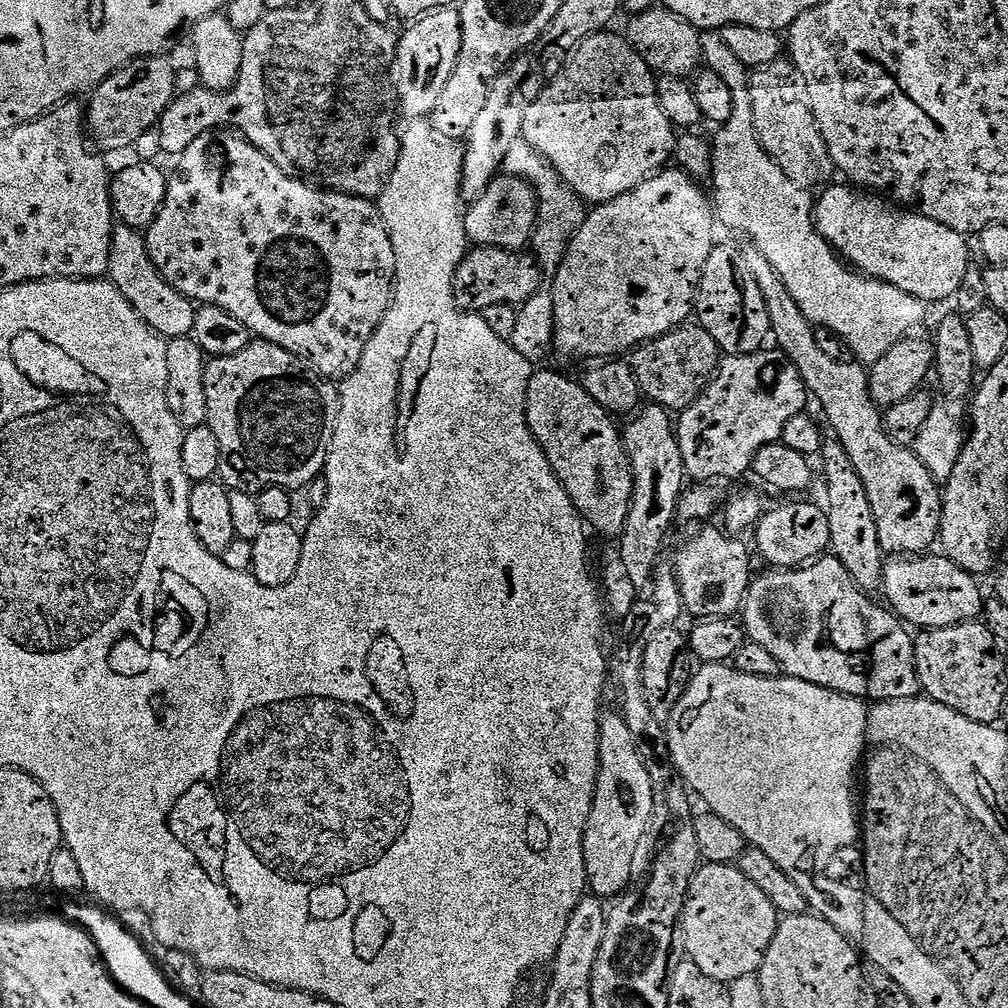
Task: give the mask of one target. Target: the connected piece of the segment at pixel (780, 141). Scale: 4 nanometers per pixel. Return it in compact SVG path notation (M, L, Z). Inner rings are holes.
M781 58L764 68L755 69L750 76L748 96L754 110L756 137L779 168L801 188L812 190L815 189L815 184L827 185L833 179L831 178L832 172L834 173L832 155L828 143L822 138L822 130L818 126L816 116L812 113L812 105L806 99L806 89L800 79L800 71L796 69L791 59Z

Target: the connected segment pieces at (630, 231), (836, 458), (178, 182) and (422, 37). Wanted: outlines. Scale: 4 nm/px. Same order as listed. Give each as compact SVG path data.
M668 166L651 176L646 182L642 182L634 190L622 194L605 204L595 205L585 215L584 225L575 232L568 244L568 250L564 254L564 261L556 269L551 277L552 305L554 306L554 326L556 327L556 338L554 348L557 353L569 356L572 360L588 360L587 362L603 362L609 358L620 358L631 353L649 340L656 340L667 332L673 332L675 328L685 323L687 316L691 317L696 302L696 290L700 286L700 276L704 273L706 258L710 258L712 249L717 243L716 224L717 217L714 215L714 204L703 192L701 185L693 180L683 168L679 166Z
M833 443L827 449L828 457L824 460L824 480L828 483L828 504L826 511L830 518L831 551L839 556L846 570L854 578L859 588L872 594L884 583L884 565L886 553L882 550L878 538L878 526L874 518L874 510L870 506L870 498L866 494L866 486L854 462L848 457L843 445Z
M228 134L224 140L224 152L216 152L212 157L208 157L208 152L204 149L205 141L198 139L189 146L188 149L182 155L182 159L179 161L180 169L176 173L171 173L168 182L168 193L164 199L164 205L160 213L156 215L156 221L152 223L146 230L146 239L148 241L148 253L150 254L152 261L158 270L164 275L166 280L174 285L177 290L180 291L187 300L195 302L197 305L203 306L209 304L210 306L218 306L222 310L226 310L230 314L234 314L234 318L238 318L238 322L242 322L246 327L250 329L253 337L261 340L269 340L271 344L277 344L285 348L287 352L292 352L297 358L307 362L311 367L315 368L321 376L327 378L332 382L343 382L347 380L349 374L353 372L356 367L362 362L362 354L366 350L366 346L370 342L372 335L378 330L378 326L384 321L384 316L388 313L388 307L392 305L392 293L394 291L394 285L396 283L396 255L394 254L394 246L392 245L392 239L388 233L388 228L384 225L384 219L380 217L380 209L371 199L362 196L347 196L344 192L334 192L331 190L325 190L307 180L302 180L294 176L287 176L282 169L278 167L265 154L262 150L258 150L250 141L245 140L243 136L239 134Z
M438 8L415 21L413 28L408 28L399 37L396 46L396 62L394 77L400 81L401 110L408 118L428 118L438 106L442 98L442 90L446 90L446 82L450 82L450 74L454 74L454 66L460 57L462 46L462 22L456 8Z

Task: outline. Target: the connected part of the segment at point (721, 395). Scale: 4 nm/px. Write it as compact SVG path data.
M761 350L745 356L725 355L720 361L715 376L708 382L704 393L690 407L679 413L674 431L680 443L684 459L684 471L696 482L719 482L732 480L751 469L758 450L767 444L775 444L783 437L786 422L805 411L804 403L810 400L810 393L800 372L783 352Z

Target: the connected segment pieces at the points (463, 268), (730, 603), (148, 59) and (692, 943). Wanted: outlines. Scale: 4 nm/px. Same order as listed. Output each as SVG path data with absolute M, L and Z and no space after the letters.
M476 246L458 266L456 271L456 301L461 308L477 314L483 313L486 306L525 304L535 292L541 291L540 261L531 251L509 252L506 248L486 248Z
M704 526L700 529L701 532L681 550L676 556L676 570L674 570L674 577L677 583L680 585L681 598L684 600L684 607L690 613L693 612L696 618L732 618L737 615L743 609L744 601L748 595L748 586L750 583L750 575L748 576L748 548L743 543L743 539L737 538L735 536L729 535L726 531L721 530L719 527L716 528L706 528L710 526Z
M163 55L141 56L140 59L133 60L131 64L126 64L111 76L107 76L94 89L90 96L92 101L86 104L86 128L93 141L96 139L102 147L116 152L119 148L128 148L131 144L138 143L151 128L153 131L159 125L160 117L171 106L178 92L176 72L172 69L171 62L164 59Z
M705 863L704 868L695 869L692 881L688 887L688 899L684 902L684 914L682 917L682 944L687 959L702 970L710 978L721 982L731 982L738 978L746 978L759 973L760 963L764 961L766 950L776 933L778 913L775 906L742 874L739 867L730 864Z

